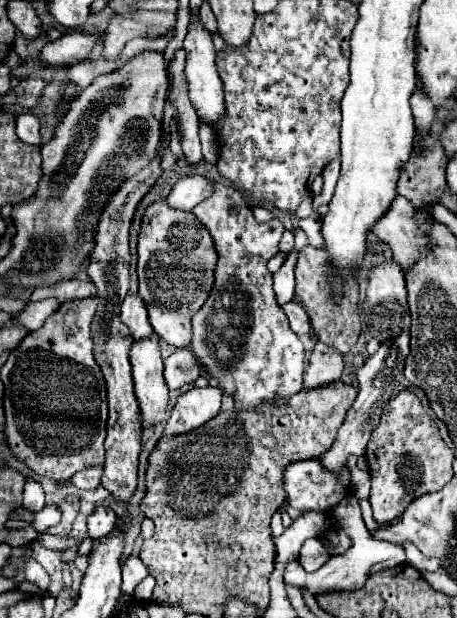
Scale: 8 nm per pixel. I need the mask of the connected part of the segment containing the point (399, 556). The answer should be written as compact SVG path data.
M348 494L344 496L338 506L332 510L334 514L334 520L338 524L338 528L342 528L348 538L352 540L352 546L344 552L344 554L338 554L338 556L332 556L328 558L328 562L308 574L296 560L292 560L288 566L286 566L286 572L284 572L284 582L290 584L290 586L296 586L300 590L308 590L310 594L318 596L318 594L330 594L330 592L344 592L344 590L356 590L356 588L362 588L366 578L372 574L372 572L380 572L384 568L394 568L398 564L402 564L406 560L404 556L404 550L392 542L384 542L384 540L376 540L370 536L368 528L364 526L364 520L362 520L362 512L360 512L360 504L358 504L358 498L354 494Z

